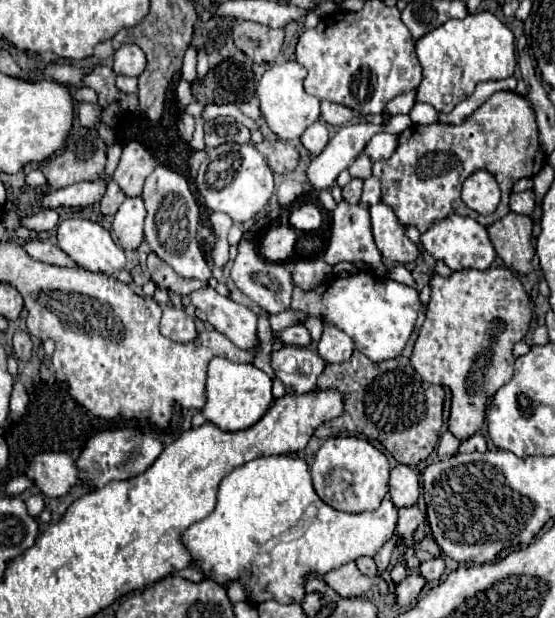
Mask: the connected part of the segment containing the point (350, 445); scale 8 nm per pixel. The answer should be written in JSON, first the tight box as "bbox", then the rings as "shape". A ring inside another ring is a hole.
{"bbox":[310,436,388,512],"shape":[[[336,436],[328,438],[310,468],[316,494],[328,506],[342,512],[368,512],[376,510],[384,496],[388,494],[388,458],[376,450],[370,442],[354,436]]]}

